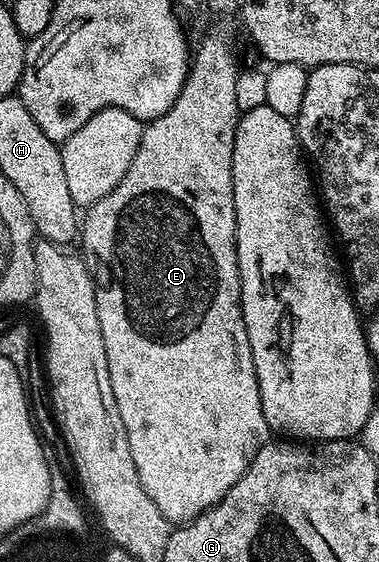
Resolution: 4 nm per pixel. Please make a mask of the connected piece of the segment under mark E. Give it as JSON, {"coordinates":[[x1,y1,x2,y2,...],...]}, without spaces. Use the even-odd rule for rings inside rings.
{"coordinates":[[216,21,209,27,208,34,204,37,204,42,202,42,197,49,195,46,194,52,191,54,188,77,184,81,184,86,178,95,178,99,174,103,174,107,170,107,170,111,166,111,166,115,156,117,154,120,144,125,144,134,138,143,138,151,134,155,134,159,130,163,126,175,122,175,122,183,118,183,118,187,114,187,114,191,110,191,110,195,102,195,102,199,98,199,98,203,87,206,85,213,88,214,86,214,85,217,83,214,82,228,78,233,78,245,81,245,79,248,82,250,84,265,88,269,88,273,92,277,92,282,96,288,98,327,102,327,102,343,106,343,106,363,110,367,110,387,114,391,114,399,118,403,118,415,122,415,122,427,126,427,126,435,130,439,130,455,134,459,134,467,138,471,138,479,142,483,146,495,150,495,150,499,154,499,154,507,158,507,158,511,162,511,162,515,170,523,187,523,193,521,198,514,205,513,206,510,216,506,230,491,230,487,234,487,234,483,238,483,238,479,242,479,242,475,250,467,254,455,258,455,260,448,267,445,270,440,270,430,266,423,266,415,262,415,262,395,258,387,258,375,254,367,254,355,250,351,250,339,246,335,246,323,242,315,242,307,240,306,240,272,238,271,238,255,236,254,236,212,234,211,232,156,234,155,236,124,240,122,242,111,238,107,238,99,234,92,238,64,236,65,236,53,232,50,231,41,232,29,226,22]]}

